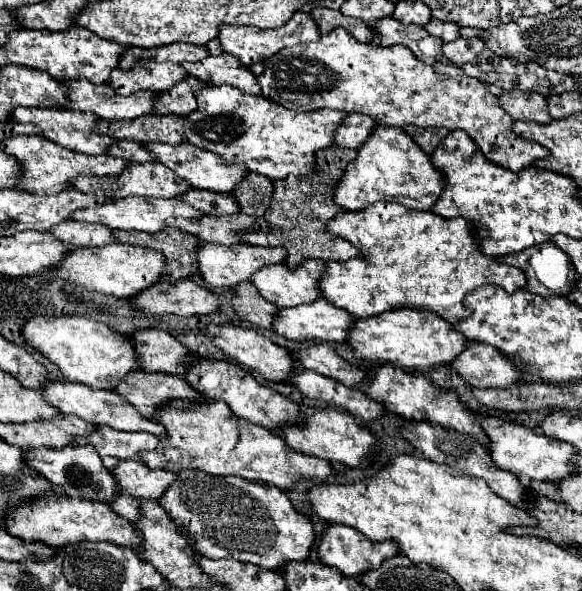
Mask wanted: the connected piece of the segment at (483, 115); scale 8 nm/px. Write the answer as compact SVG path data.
M343 27L333 29L329 35L323 35L315 43L301 43L281 49L277 55L273 55L273 59L265 61L265 71L259 75L259 83L261 93L267 99L293 111L337 109L345 113L363 113L373 117L379 125L391 125L391 127L417 125L423 129L441 129L441 127L447 131L463 129L469 133L469 137L475 139L475 143L481 147L487 159L515 173L533 165L537 159L549 157L549 151L545 147L533 141L525 141L517 133L513 133L515 121L501 107L499 99L487 91L487 85L483 81L465 75L461 67L441 61L425 65L405 45L381 47L377 43L359 43Z

